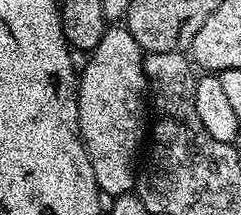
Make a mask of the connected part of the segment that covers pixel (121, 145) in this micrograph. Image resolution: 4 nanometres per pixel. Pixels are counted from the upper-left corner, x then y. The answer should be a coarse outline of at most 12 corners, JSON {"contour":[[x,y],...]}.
{"contour":[[109,27],[79,73],[97,188],[134,192],[147,141],[145,53]]}

